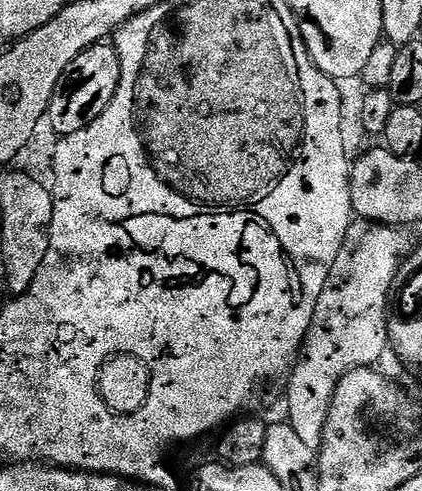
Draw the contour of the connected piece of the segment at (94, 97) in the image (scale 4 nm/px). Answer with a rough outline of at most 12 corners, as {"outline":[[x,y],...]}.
{"outline":[[94,43],[57,81],[47,116],[85,129],[121,81],[114,46]]}

